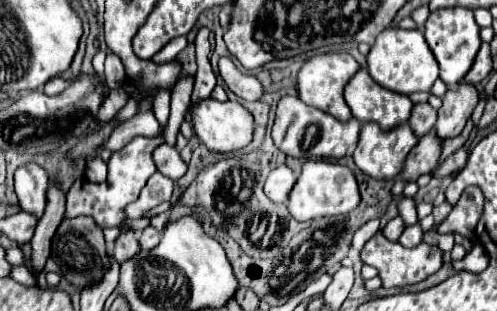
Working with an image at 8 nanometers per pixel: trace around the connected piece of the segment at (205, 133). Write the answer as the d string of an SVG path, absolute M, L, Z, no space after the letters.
M205 99L195 109L191 109L191 125L195 135L205 143L205 147L213 153L231 153L247 147L253 139L255 131L255 119L253 115L237 101L215 101Z

